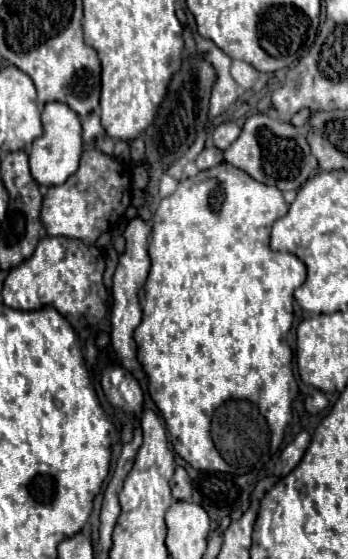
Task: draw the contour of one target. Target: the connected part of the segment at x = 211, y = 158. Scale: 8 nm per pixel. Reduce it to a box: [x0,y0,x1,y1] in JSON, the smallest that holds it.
[196,147,224,171]

